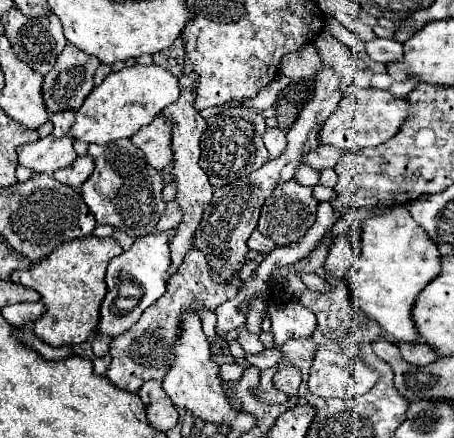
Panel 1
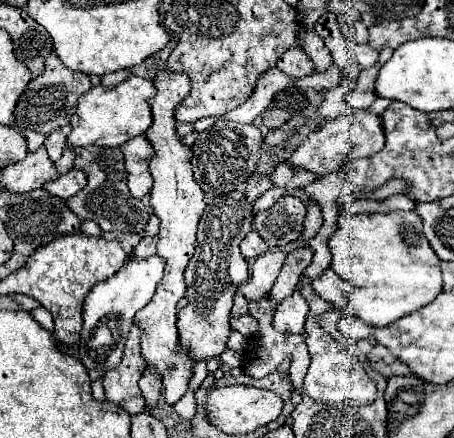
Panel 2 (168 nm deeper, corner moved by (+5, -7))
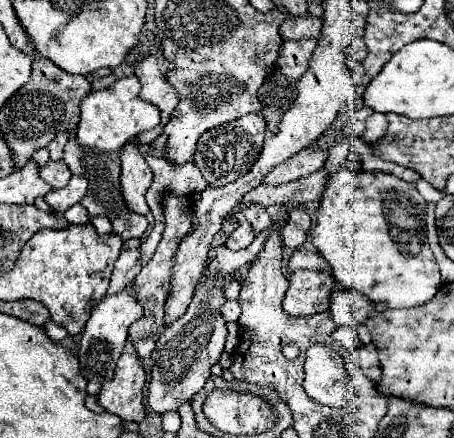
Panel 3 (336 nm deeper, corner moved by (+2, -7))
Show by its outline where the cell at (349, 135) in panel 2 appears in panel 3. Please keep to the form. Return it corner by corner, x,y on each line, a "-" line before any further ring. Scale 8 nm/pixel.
312,144
306,150
300,150
296,156
288,158
284,164
278,164
264,178
264,182
266,184
272,184
272,186
278,186
278,184
284,184
284,182
298,180
302,176
308,176
308,174
320,170
324,166
326,158
328,158
328,150

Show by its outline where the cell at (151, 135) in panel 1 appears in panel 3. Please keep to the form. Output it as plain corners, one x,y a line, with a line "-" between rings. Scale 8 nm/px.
134,142
124,144
124,148
120,150
120,162
122,162
120,182
124,190
124,200
136,214
146,214
148,204
144,196
152,184
152,170
148,168
144,156
140,154

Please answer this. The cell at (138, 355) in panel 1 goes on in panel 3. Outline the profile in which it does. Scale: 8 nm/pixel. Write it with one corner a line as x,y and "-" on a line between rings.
128,340
114,378
102,386
98,400
100,404
120,416
124,422
142,422
146,416
144,406
144,384
146,384
146,368
134,348
134,342

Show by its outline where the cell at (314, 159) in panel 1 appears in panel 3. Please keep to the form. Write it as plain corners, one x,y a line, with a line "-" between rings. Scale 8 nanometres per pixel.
324,168
314,172
312,176
282,184
282,186
268,188
268,184
260,184
258,188
254,188
244,196
244,202
238,204
232,214
238,214
240,208
250,202
260,202
262,206
274,206
274,204
302,204
302,202
320,200
324,192
324,184
326,184

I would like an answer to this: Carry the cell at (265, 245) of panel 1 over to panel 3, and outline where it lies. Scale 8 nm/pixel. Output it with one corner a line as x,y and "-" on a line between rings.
242,218
240,226
228,236
226,246
230,250
242,250
242,248
248,248
252,244
252,240
254,240
254,230
252,230
250,222
246,218

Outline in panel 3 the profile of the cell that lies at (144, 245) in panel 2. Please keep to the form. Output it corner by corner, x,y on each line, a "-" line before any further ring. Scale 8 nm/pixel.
140,248
124,250
120,254
120,258
116,260
116,266
114,266
114,272
112,272
112,278
110,278
108,294
114,294
114,292
122,290
128,282
132,282
138,276
140,270
142,270
142,264
140,264

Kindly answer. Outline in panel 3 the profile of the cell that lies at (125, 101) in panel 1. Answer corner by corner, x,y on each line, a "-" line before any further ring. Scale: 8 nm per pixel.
126,76
108,88
92,90
80,104
80,122
76,130
78,144
104,152
118,152
122,144
130,142
140,132
156,128
160,124
160,112
154,104
140,100
140,88
142,86
136,76

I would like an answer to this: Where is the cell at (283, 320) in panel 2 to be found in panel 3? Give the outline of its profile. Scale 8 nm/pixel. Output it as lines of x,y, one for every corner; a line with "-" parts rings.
298,270
290,278
284,298
284,310
290,316
308,316
328,310
328,298
334,288
334,276
326,270

